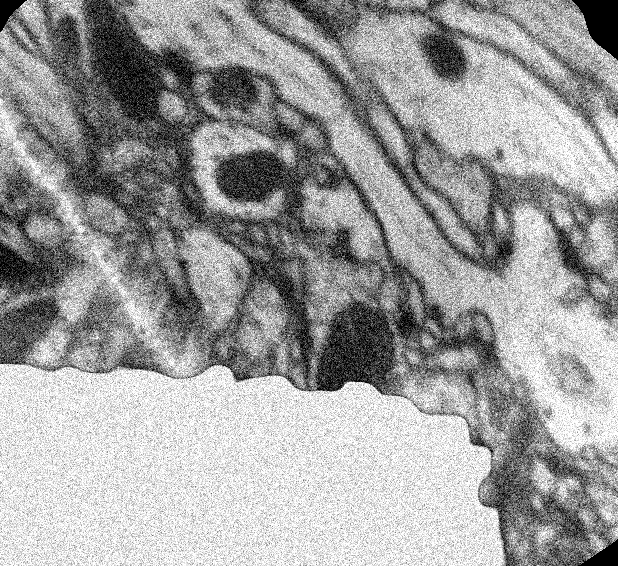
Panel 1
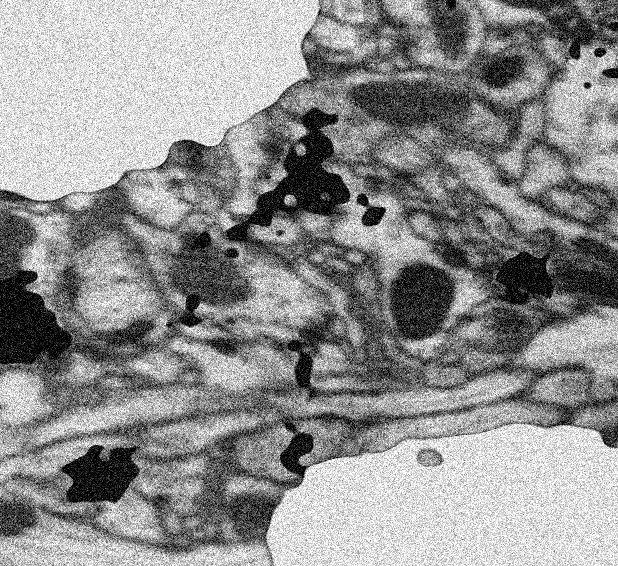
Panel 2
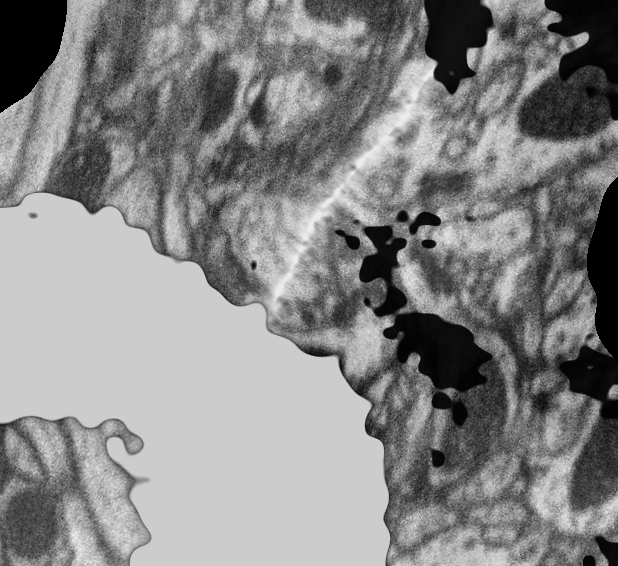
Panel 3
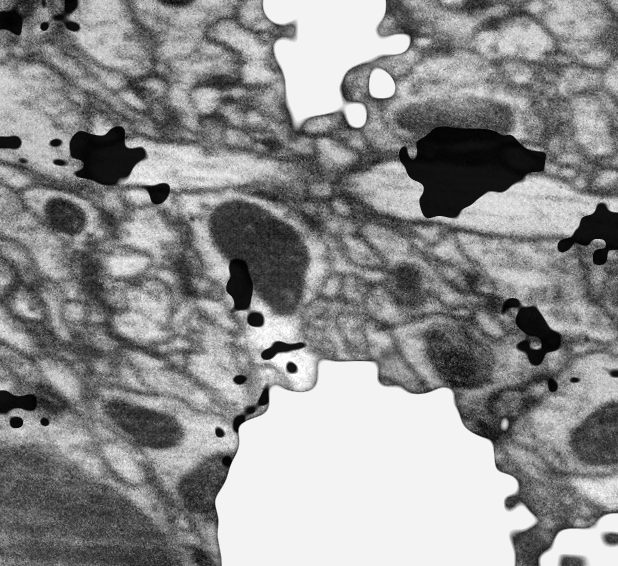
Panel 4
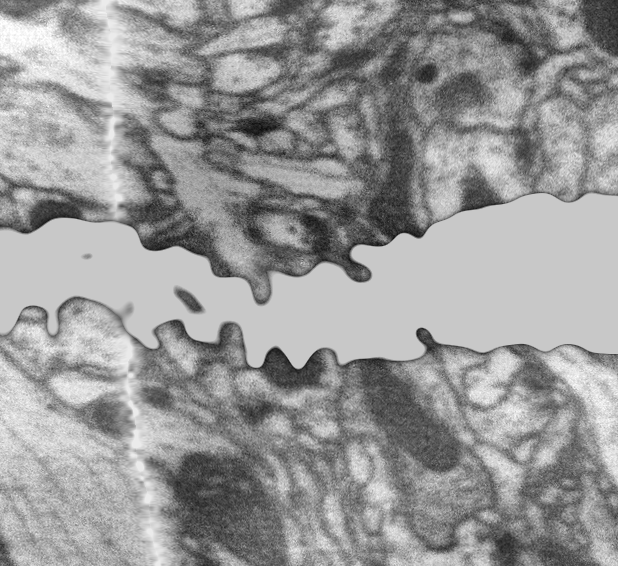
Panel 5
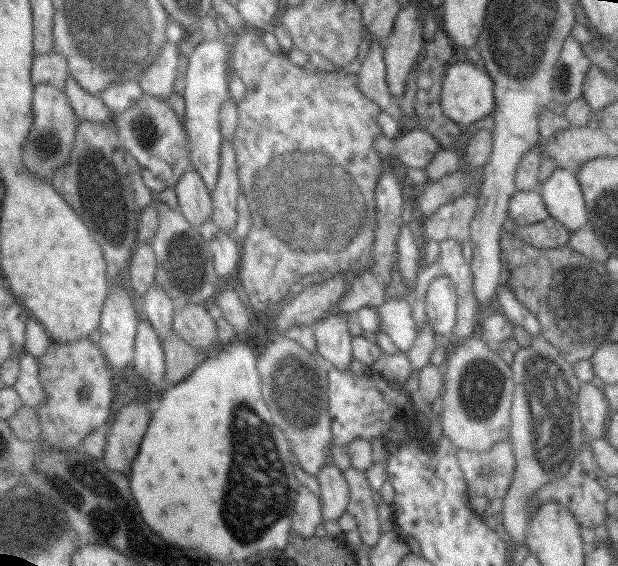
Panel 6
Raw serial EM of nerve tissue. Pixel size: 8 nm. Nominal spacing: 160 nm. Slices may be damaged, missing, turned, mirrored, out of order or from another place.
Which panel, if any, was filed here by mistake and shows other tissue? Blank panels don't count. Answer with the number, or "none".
6

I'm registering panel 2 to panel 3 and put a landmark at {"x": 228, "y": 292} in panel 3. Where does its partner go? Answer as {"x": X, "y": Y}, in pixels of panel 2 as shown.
{"x": 323, "y": 357}

